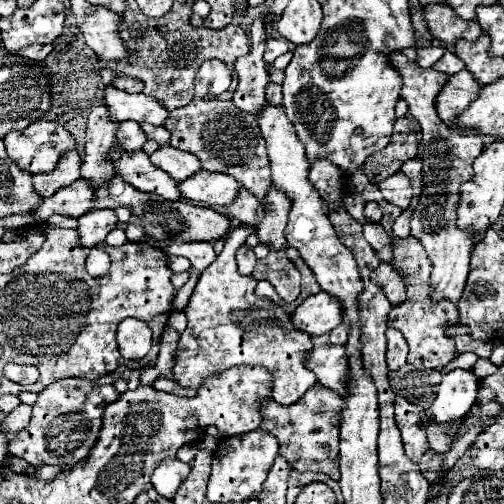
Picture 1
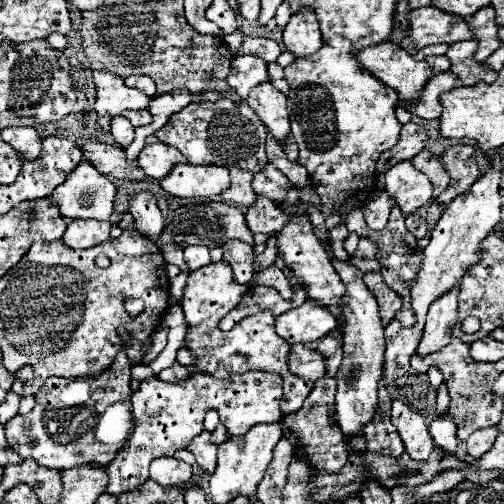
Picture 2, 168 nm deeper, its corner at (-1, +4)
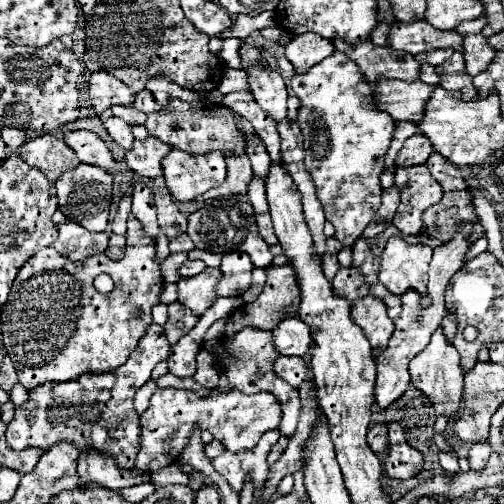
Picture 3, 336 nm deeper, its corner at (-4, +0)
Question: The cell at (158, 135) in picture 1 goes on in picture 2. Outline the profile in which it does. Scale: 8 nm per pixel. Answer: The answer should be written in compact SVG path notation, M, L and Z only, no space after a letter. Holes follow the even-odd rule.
M126 110L124 116L132 122L132 126L144 126L144 124L150 124L152 122L152 116L150 116L148 110L138 110L138 112Z

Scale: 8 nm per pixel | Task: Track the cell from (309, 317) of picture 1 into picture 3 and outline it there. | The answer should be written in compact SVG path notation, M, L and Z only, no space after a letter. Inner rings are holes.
M289 316L273 330L273 346L283 356L305 356L311 350L311 328L297 316Z

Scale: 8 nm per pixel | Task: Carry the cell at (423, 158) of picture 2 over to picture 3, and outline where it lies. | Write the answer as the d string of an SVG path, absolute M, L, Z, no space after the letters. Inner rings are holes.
M433 152L433 154L429 156L429 160L425 162L425 166L427 166L427 170L431 172L431 176L433 176L435 180L437 180L437 172L449 174L449 176L447 176L447 178L443 176L443 180L439 180L441 186L443 186L443 198L439 200L439 204L435 204L435 206L427 208L427 212L423 212L423 228L421 228L421 232L423 232L425 236L431 236L431 238L449 240L449 238L453 236L453 232L455 232L455 228L457 228L459 222L471 220L471 222L475 222L475 232L477 232L477 234L471 236L471 240L473 240L473 242L479 240L479 236L483 234L483 228L481 228L481 224L479 224L479 220L477 220L477 214L475 214L475 210L473 210L473 204L471 204L471 196L469 196L469 192L467 192L467 188L465 188L465 182L463 182L463 178L461 178L459 170L457 170L447 158L439 156L437 152Z

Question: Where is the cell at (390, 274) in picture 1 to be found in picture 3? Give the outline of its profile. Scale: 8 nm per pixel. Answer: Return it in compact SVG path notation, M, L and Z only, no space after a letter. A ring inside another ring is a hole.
M367 294L363 296L363 300L359 300L359 304L351 306L351 316L363 328L367 340L371 342L373 356L379 356L395 328L393 320L387 316L387 306L383 304L383 300Z

